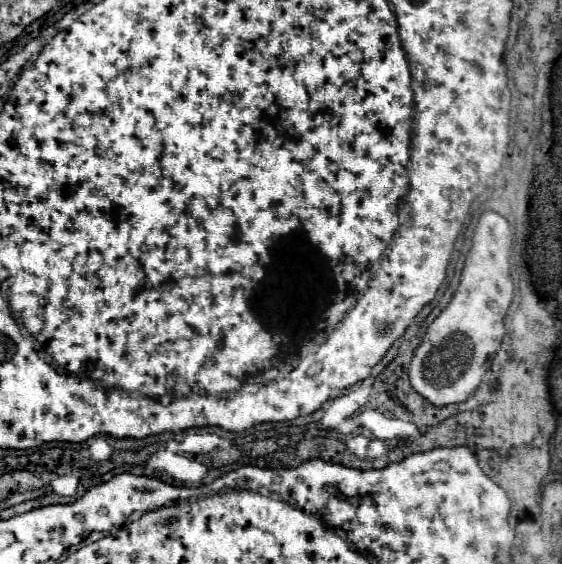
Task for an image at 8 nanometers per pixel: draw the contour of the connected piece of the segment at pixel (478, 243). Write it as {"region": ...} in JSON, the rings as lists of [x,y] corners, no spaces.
{"region":[[[492,210],[482,212],[465,258],[458,290],[440,316],[428,326],[408,368],[412,388],[434,406],[458,404],[470,398],[490,368],[490,356],[500,350],[506,334],[504,316],[514,296],[510,246],[512,230],[508,220]]]}

